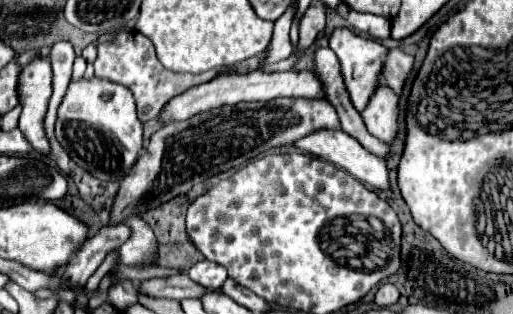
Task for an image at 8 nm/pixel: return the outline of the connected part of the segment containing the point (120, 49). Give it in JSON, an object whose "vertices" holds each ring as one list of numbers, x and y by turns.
{"vertices":[[137,30,121,32,121,34,117,34,117,38,113,42,99,44,93,68,95,68,97,78,105,78,105,80,123,84,133,92,133,98,135,98,135,104,137,104,137,116,139,116,141,122,157,118,163,104,167,104,167,100,171,100,171,96,177,96,179,92,185,92,187,88,191,88,195,84,203,84,203,82,213,80,215,76,221,76,221,74,237,74,237,70,233,66,213,68,213,70,203,72,203,74,175,74,175,72,169,72,159,64,151,40]]}

